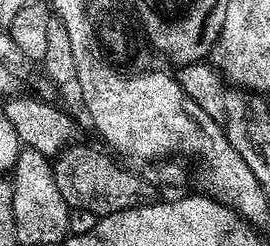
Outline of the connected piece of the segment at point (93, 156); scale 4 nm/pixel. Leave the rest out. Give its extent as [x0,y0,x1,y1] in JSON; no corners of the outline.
[52,142,154,218]

